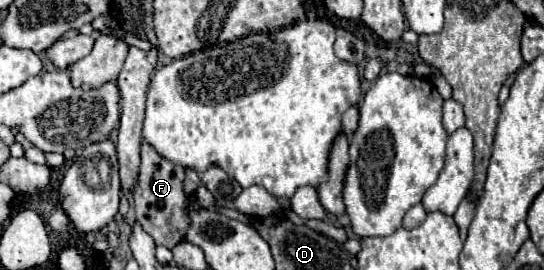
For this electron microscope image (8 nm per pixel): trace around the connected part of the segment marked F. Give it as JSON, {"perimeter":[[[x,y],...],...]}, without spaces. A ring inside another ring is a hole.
{"perimeter":[[[142,143],[142,165],[134,191],[134,209],[136,221],[156,241],[156,245],[172,249],[174,245],[184,241],[184,229],[188,229],[186,201],[188,197],[184,195],[184,167],[172,165],[168,159],[160,157],[148,143]]]}

